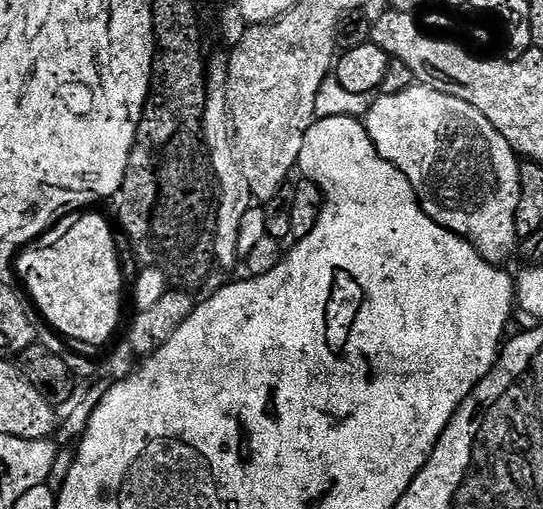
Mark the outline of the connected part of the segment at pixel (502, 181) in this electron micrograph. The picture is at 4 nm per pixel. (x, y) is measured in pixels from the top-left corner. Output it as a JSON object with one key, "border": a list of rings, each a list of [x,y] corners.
{"border":[[[417,84],[406,92],[381,93],[371,103],[366,125],[377,152],[410,180],[426,216],[465,238],[488,262],[508,264],[504,262],[518,250],[516,213],[522,162],[478,108]]]}

